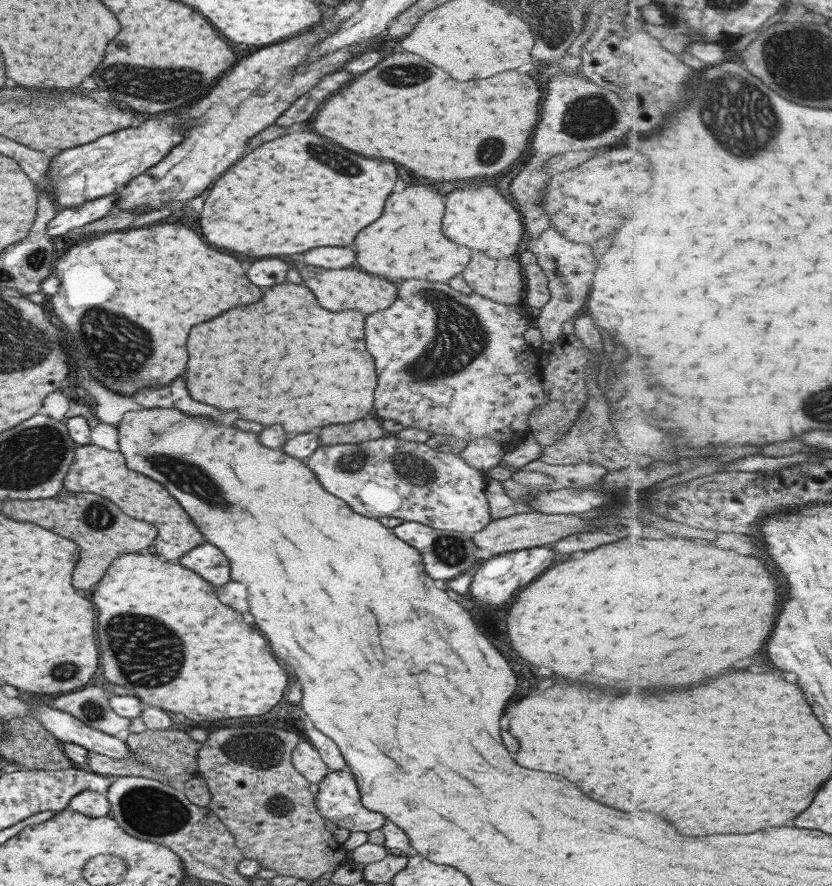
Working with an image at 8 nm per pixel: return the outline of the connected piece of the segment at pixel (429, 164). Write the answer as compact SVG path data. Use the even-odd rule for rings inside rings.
M409 52L391 54L354 78L347 88L341 88L321 106L313 118L313 130L351 152L367 158L385 158L405 166L421 178L441 182L495 176L505 170L525 150L541 96L535 82L525 74L501 72L485 80L455 82L439 68Z

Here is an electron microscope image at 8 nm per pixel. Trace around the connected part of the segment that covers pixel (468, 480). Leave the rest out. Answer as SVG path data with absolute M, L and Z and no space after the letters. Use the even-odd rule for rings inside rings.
M393 434L357 444L319 444L305 464L315 472L323 490L340 498L353 512L374 518L389 516L402 521L417 522L435 530L453 530L472 534L490 521L487 500L483 495L487 477L467 466L459 454L433 451L424 443L396 439Z

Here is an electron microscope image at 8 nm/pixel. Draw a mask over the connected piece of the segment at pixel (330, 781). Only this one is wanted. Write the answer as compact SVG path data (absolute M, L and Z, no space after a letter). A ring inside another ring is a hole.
M345 768L330 771L318 782L318 789L314 794L314 806L323 818L333 822L338 831L344 833L369 833L380 829L380 826L387 821L382 814L369 811L360 803L356 778Z

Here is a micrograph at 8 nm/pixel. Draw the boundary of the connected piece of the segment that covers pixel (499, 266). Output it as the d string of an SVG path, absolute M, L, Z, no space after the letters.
M482 252L472 253L460 275L483 298L501 304L521 303L524 281L516 256L487 258Z

